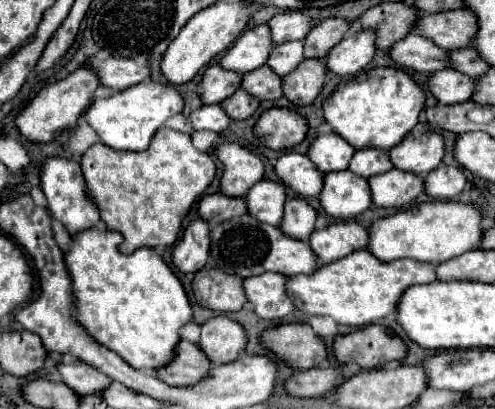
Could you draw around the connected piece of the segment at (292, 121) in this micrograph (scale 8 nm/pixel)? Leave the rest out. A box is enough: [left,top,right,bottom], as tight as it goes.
[253,108,307,150]

